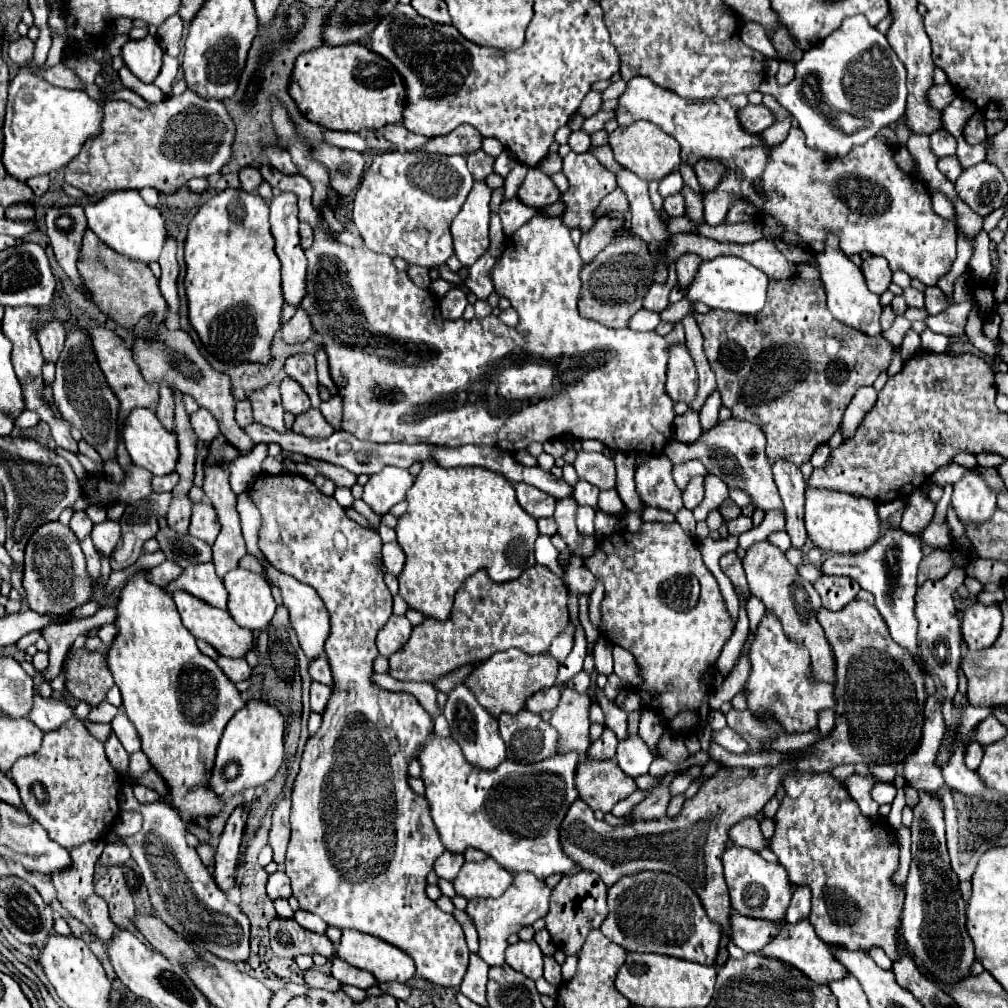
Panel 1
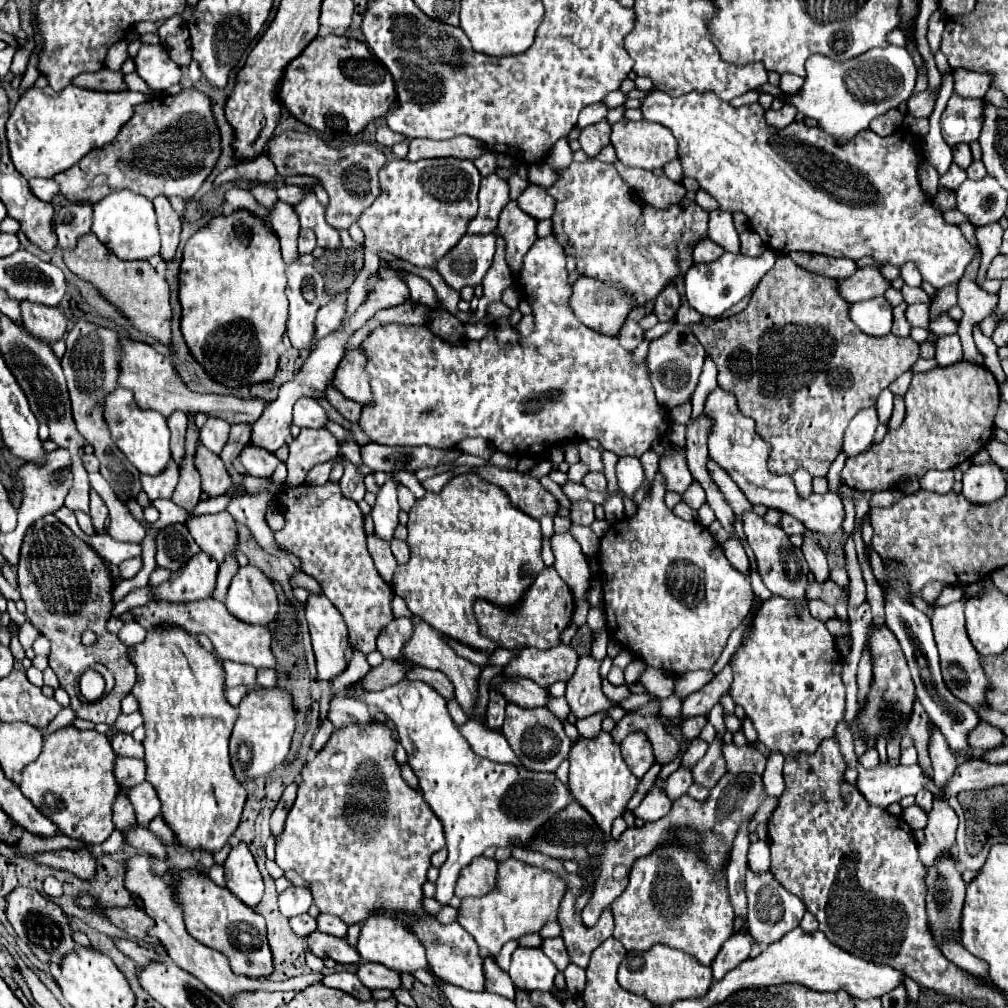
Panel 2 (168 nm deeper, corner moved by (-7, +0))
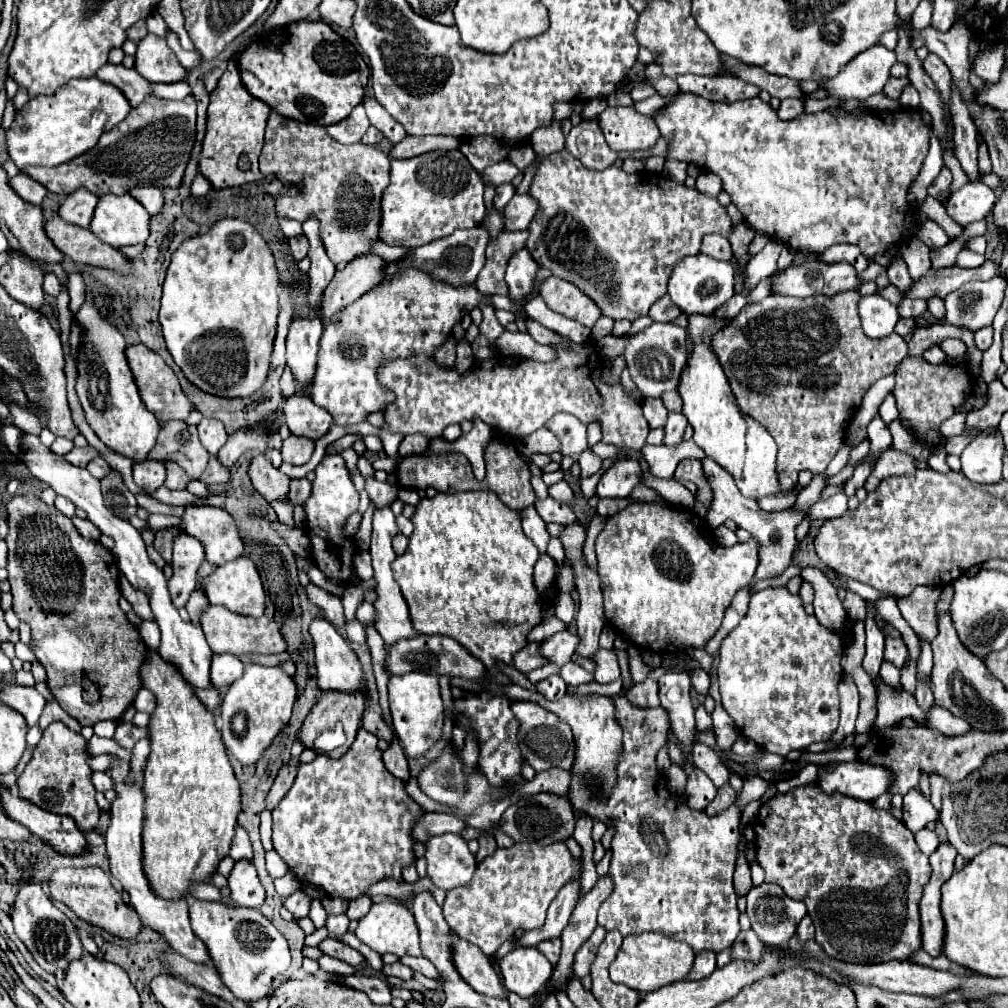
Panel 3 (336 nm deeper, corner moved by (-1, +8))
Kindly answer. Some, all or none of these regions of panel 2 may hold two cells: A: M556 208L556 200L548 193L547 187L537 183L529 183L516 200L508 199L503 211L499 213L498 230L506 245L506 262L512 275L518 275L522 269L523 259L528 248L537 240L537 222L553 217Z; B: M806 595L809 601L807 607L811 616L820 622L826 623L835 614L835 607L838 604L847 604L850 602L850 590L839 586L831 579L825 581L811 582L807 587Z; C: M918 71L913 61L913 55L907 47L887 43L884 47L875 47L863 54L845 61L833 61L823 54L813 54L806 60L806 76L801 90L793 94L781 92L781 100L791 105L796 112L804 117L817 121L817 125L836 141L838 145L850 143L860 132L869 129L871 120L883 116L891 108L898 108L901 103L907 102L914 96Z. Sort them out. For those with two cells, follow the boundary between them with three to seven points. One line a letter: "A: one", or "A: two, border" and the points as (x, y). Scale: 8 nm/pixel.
A: two, border (517, 201), (516, 203), (537, 221)
B: two, border (810, 601), (820, 599), (834, 607)
C: one

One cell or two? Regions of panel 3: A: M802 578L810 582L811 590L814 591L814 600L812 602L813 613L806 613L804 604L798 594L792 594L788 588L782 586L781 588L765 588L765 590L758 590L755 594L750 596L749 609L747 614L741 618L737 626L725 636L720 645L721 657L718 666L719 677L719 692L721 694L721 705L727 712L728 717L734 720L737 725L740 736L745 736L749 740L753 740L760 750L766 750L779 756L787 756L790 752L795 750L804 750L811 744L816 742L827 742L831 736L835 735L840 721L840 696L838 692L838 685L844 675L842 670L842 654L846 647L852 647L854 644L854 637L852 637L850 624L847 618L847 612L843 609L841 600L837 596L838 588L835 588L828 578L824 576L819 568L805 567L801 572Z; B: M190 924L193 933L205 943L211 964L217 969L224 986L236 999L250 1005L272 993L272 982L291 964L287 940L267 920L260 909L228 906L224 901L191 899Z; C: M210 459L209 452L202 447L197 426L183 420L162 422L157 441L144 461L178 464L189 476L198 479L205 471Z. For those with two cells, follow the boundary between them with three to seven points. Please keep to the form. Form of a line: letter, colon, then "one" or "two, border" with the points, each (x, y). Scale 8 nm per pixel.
A: two, border (811, 614), (823, 627), (832, 631), (837, 636), (844, 648)
B: one
C: one

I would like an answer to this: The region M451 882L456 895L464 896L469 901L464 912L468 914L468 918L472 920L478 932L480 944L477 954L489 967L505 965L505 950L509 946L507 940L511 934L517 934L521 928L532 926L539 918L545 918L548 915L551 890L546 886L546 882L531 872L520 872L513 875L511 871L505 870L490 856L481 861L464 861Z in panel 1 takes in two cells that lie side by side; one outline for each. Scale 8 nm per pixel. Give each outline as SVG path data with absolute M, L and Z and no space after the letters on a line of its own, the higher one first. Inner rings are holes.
M487 856L481 861L464 861L459 867L452 886L458 896L465 899L496 898L511 887L513 873Z
M520 872L513 875L511 887L496 898L470 899L464 912L476 926L479 938L478 956L489 967L505 965L505 950L511 934L517 934L521 928L532 926L539 918L545 918L549 911L551 890L544 880L531 872Z

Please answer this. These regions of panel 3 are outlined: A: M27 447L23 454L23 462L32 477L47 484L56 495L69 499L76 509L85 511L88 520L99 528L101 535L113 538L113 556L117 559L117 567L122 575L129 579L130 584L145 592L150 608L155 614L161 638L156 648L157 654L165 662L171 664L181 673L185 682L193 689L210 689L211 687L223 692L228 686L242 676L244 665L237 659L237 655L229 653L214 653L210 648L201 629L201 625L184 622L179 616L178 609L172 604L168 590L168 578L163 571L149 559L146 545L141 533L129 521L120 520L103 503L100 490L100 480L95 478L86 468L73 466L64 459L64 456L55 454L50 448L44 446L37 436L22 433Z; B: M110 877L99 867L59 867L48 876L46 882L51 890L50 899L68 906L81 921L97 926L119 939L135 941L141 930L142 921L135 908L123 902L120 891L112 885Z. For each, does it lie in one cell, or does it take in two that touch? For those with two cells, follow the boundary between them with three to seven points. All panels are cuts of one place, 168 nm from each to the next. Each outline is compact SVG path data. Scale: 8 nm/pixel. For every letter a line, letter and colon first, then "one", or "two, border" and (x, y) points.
A: two, border (214, 653), (209, 667), (209, 678), (213, 686)
B: one

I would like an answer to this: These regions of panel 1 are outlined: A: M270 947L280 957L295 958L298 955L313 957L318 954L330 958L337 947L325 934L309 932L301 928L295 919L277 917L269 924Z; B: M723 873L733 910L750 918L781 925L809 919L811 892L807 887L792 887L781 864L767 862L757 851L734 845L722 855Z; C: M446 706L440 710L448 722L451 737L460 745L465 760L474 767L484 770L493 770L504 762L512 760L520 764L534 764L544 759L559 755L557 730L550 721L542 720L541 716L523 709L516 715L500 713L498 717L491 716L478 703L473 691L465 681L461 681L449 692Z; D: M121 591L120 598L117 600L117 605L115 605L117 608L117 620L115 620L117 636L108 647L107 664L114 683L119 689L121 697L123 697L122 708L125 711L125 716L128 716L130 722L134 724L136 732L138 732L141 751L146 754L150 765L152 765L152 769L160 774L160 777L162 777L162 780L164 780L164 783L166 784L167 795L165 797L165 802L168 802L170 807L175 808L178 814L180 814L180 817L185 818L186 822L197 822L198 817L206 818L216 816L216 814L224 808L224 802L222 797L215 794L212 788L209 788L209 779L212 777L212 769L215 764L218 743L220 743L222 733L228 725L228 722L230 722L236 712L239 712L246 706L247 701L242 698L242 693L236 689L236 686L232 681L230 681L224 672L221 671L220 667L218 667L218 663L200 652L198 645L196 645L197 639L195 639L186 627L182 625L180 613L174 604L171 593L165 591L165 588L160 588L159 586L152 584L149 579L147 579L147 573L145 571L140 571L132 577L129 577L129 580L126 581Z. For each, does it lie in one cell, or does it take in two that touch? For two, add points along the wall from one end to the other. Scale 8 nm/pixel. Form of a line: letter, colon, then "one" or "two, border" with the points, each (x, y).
A: one
B: two, border (793, 887), (784, 918), (785, 922)
C: two, border (497, 717), (498, 733), (506, 747), (507, 759)
D: one

